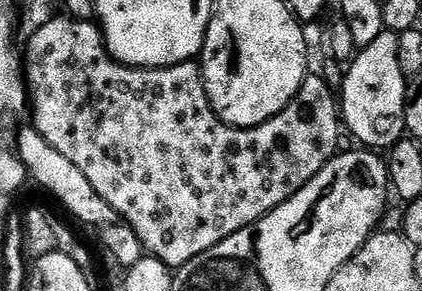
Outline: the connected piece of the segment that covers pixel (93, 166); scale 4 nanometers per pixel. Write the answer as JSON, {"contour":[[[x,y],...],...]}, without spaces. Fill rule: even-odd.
{"contour":[[[57,16],[50,20],[43,28],[38,28],[34,36],[26,40],[25,48],[22,50],[22,73],[26,83],[26,89],[30,99],[31,121],[37,132],[56,148],[62,156],[66,156],[75,167],[89,180],[90,185],[102,200],[110,204],[110,207],[138,236],[138,240],[151,257],[165,262],[169,268],[178,268],[194,256],[214,248],[222,240],[226,240],[234,232],[238,232],[247,226],[266,216],[274,208],[278,208],[290,196],[298,193],[309,180],[321,170],[331,158],[335,158],[340,146],[340,130],[342,134],[342,115],[338,105],[337,95],[333,87],[329,86],[327,78],[319,73],[312,72],[304,79],[304,83],[298,88],[294,100],[278,112],[270,120],[266,120],[260,126],[252,126],[248,130],[241,130],[239,126],[227,126],[225,122],[212,111],[208,103],[208,93],[204,87],[204,76],[201,67],[195,61],[179,62],[176,66],[158,66],[145,68],[142,66],[124,66],[117,62],[108,53],[108,47],[104,44],[104,31],[100,29],[95,21],[71,16]]]}

